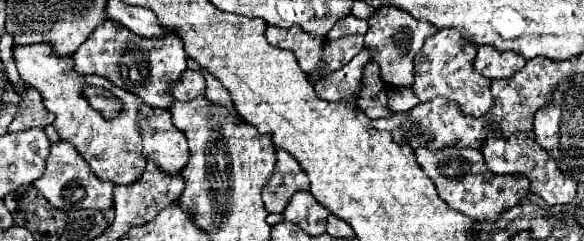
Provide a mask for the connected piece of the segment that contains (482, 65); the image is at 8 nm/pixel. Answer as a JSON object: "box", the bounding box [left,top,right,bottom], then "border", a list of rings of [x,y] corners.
{"box":[475,46,525,80],"border":[[[479,46],[475,58],[475,70],[489,80],[509,78],[525,66],[525,58],[517,52],[499,52],[491,46]]]}

